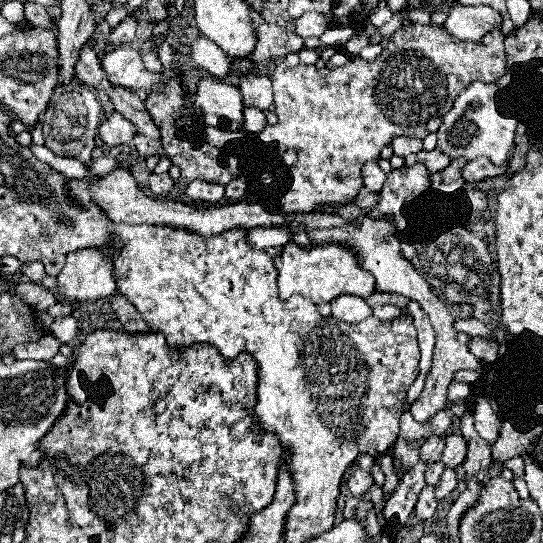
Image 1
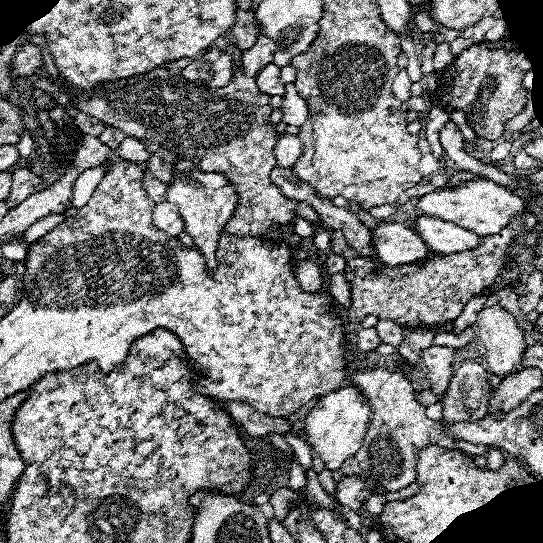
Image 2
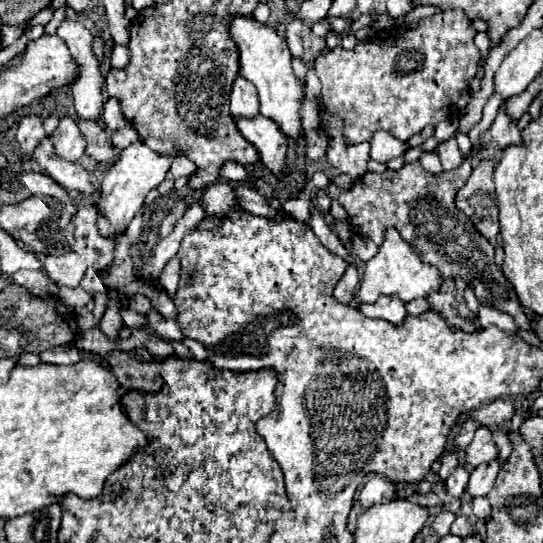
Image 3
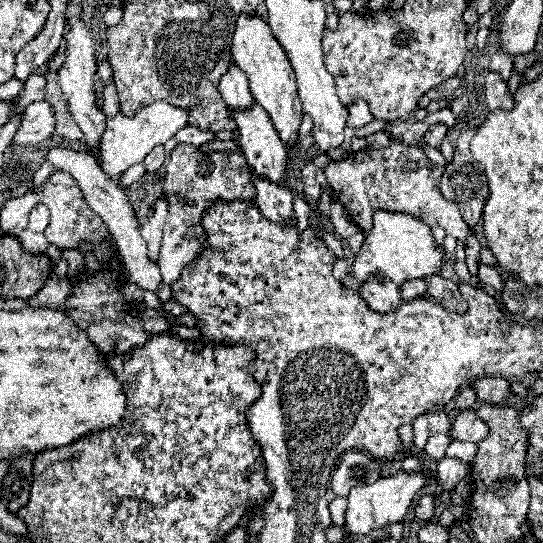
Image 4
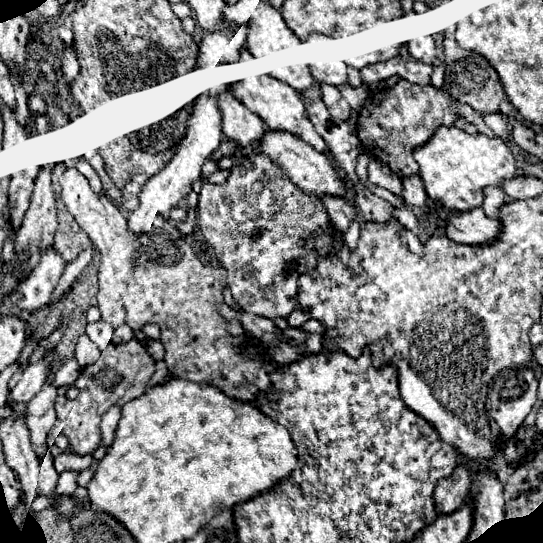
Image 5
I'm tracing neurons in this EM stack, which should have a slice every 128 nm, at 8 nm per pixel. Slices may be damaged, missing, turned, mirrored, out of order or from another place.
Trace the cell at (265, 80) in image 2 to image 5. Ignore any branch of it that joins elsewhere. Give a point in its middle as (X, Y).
(421, 46)

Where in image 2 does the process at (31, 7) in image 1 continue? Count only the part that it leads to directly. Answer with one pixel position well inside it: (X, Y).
(534, 354)

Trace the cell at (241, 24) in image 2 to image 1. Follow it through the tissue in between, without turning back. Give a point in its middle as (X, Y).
(482, 168)

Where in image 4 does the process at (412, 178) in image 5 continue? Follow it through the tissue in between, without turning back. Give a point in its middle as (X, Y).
(344, 227)

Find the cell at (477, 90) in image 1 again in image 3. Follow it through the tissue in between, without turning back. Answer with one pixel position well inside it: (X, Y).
(512, 78)

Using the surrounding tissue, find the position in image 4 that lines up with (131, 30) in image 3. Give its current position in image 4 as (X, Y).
(116, 1)

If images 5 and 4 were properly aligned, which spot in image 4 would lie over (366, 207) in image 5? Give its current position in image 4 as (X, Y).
(313, 245)

